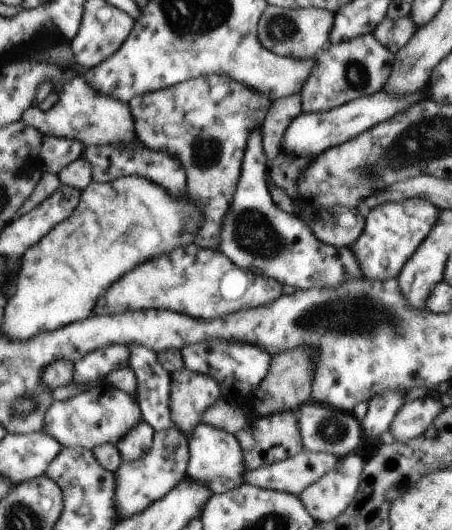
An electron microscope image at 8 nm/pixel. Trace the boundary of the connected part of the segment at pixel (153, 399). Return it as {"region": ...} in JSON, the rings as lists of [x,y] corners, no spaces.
{"region":[[[131,344],[128,347],[131,349],[130,369],[136,372],[136,381],[138,381],[138,391],[135,398],[143,411],[143,419],[151,423],[156,432],[180,430],[171,414],[172,373],[162,365],[154,350],[138,344]]]}

